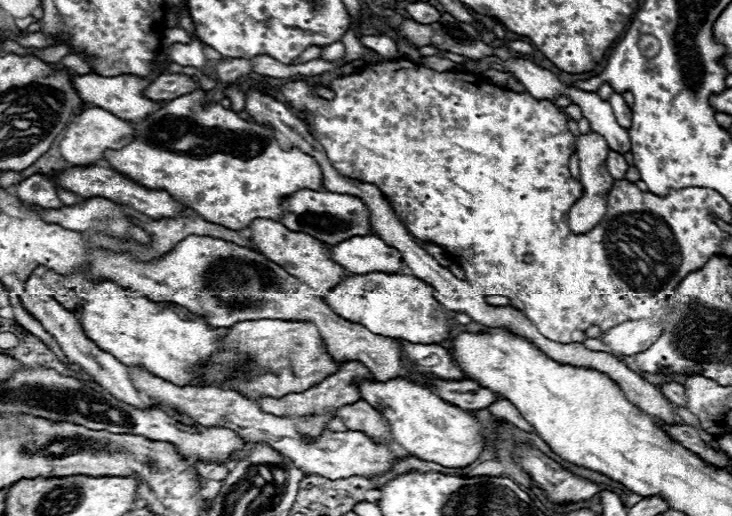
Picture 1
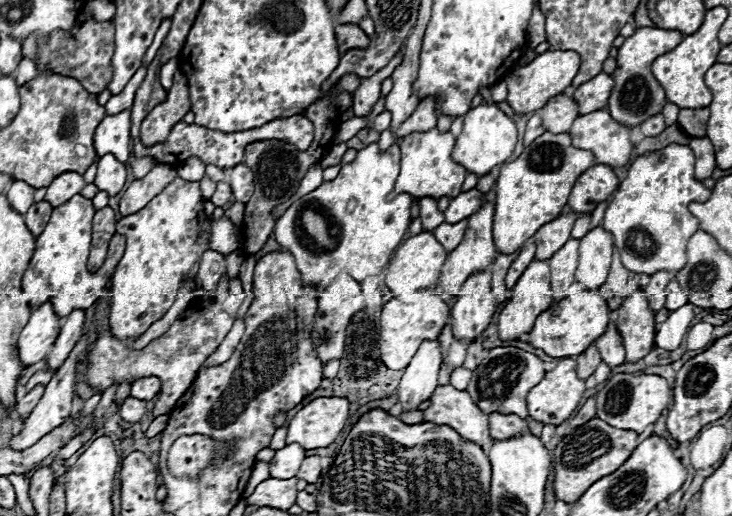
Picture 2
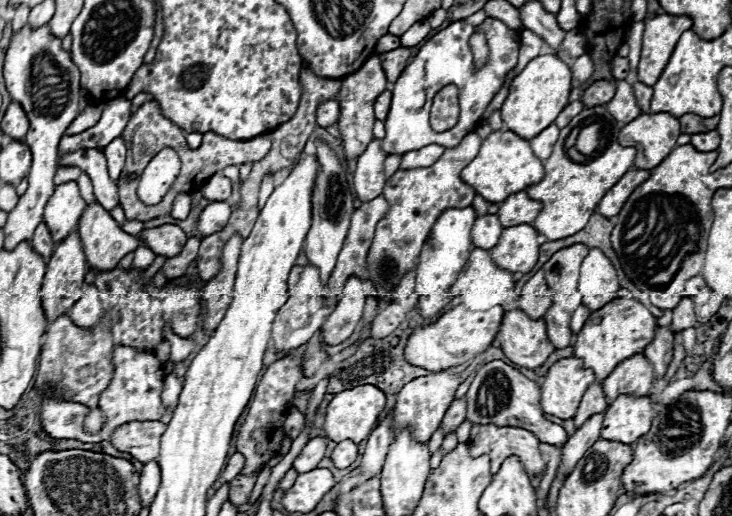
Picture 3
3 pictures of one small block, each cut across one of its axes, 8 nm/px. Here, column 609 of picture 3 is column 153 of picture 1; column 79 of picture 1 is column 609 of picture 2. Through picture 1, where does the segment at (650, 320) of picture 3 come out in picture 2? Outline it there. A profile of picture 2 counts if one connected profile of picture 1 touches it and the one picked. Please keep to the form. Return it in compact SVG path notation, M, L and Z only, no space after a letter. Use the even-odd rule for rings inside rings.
M572 284L568 294L562 300L552 302L548 310L544 310L532 330L528 332L528 342L534 348L544 350L552 358L564 358L564 356L578 356L582 354L600 334L604 334L606 326L610 322L610 308L606 304L606 298L590 292L582 284Z

